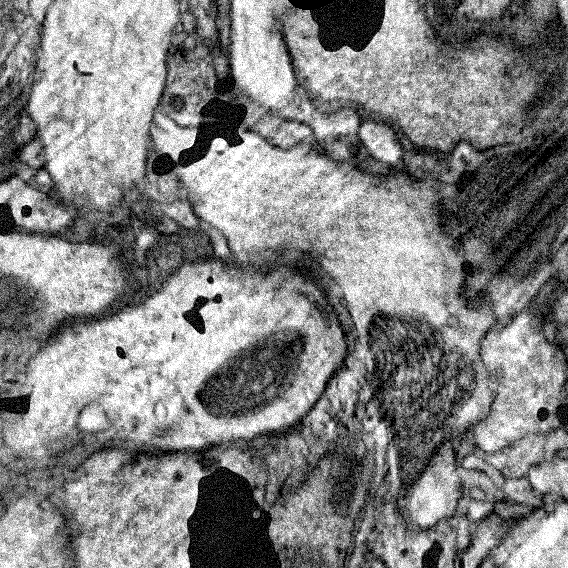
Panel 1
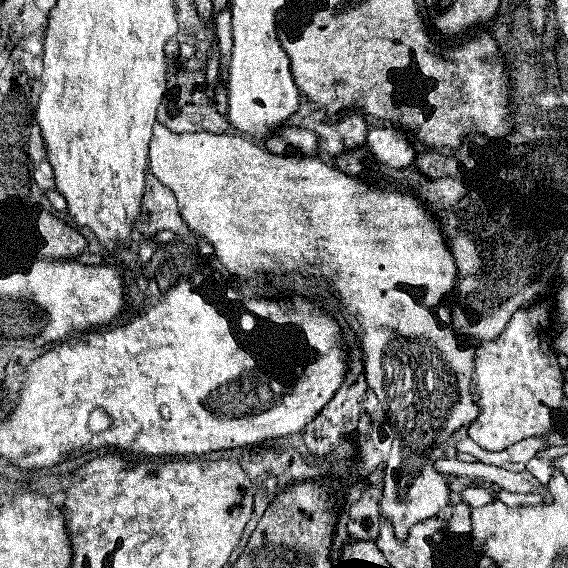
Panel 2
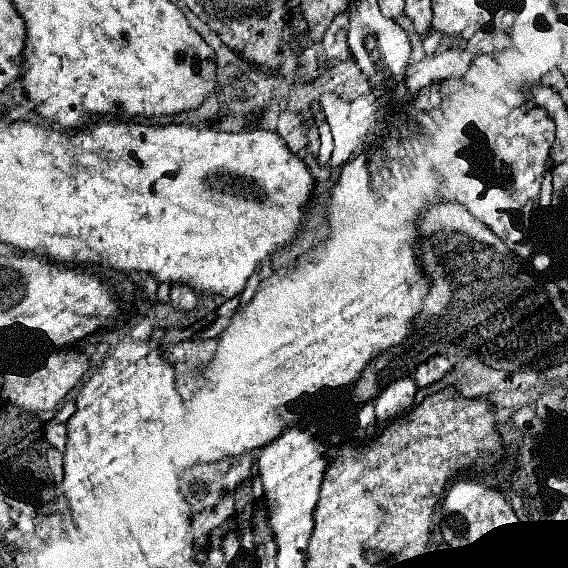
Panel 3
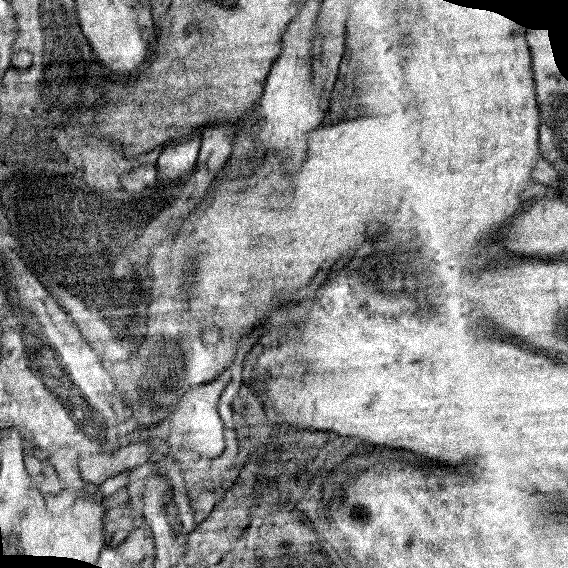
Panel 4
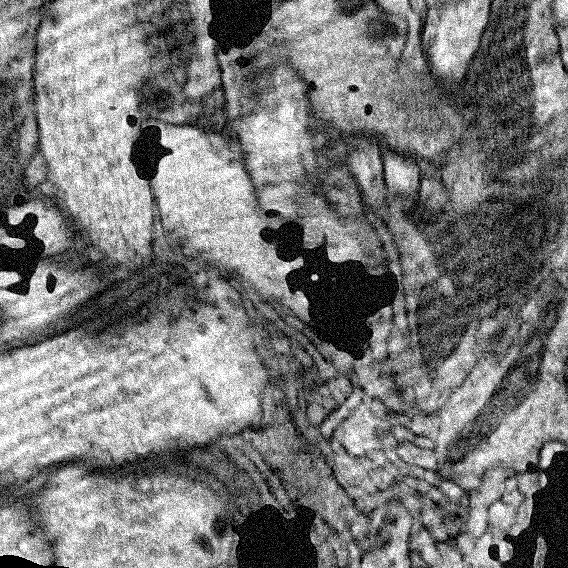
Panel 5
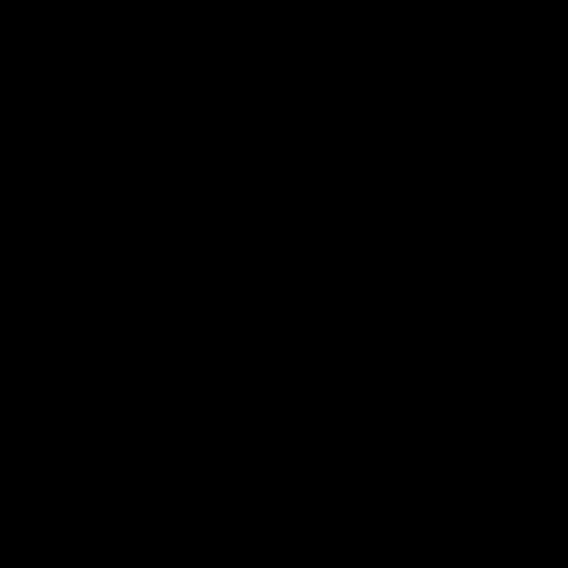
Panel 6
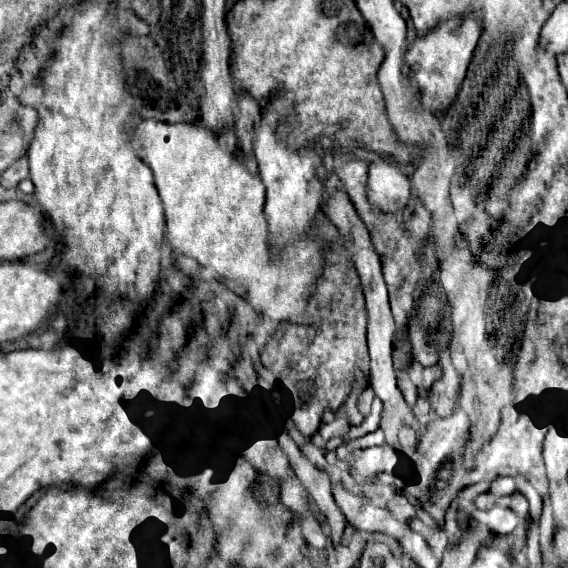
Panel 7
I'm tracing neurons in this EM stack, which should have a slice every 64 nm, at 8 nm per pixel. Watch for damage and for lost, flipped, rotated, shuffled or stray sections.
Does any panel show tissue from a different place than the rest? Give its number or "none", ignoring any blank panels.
none

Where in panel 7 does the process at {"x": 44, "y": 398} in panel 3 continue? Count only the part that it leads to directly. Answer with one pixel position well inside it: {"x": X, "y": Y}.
{"x": 9, "y": 232}

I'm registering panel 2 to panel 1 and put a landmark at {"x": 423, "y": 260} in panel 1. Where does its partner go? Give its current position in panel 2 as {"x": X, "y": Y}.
{"x": 437, "y": 270}

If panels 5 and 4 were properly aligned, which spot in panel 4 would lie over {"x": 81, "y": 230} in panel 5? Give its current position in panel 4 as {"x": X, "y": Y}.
{"x": 500, "y": 233}

